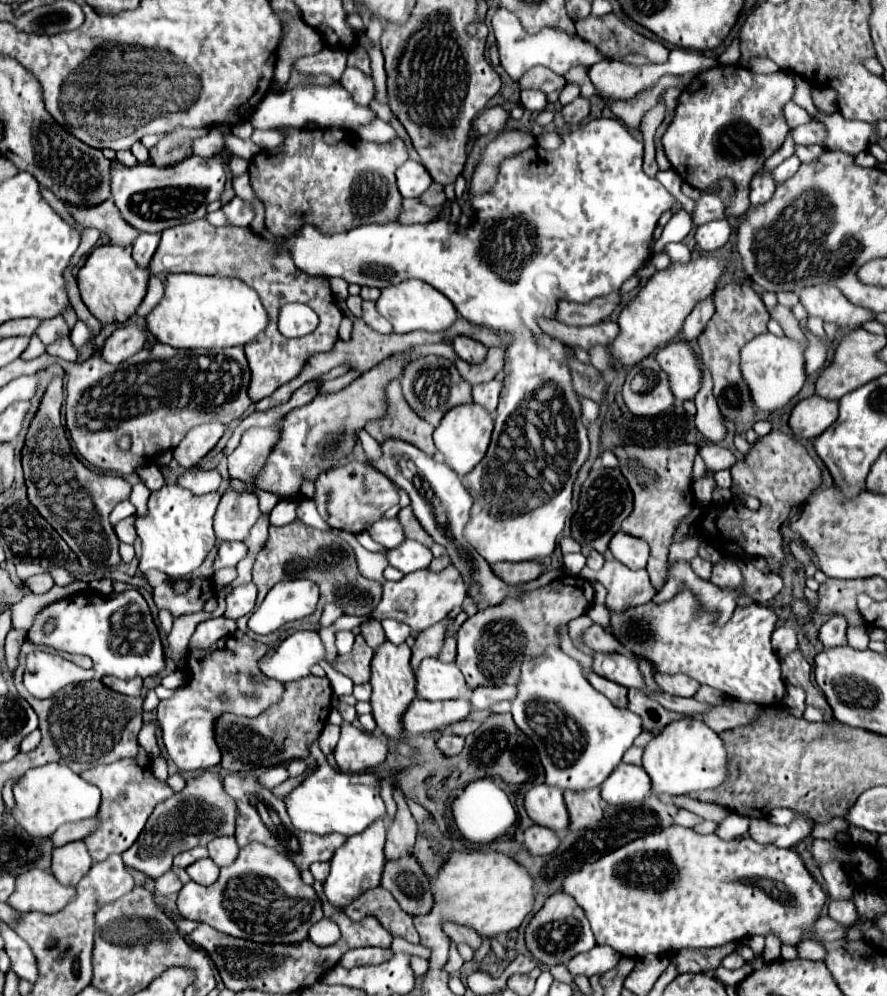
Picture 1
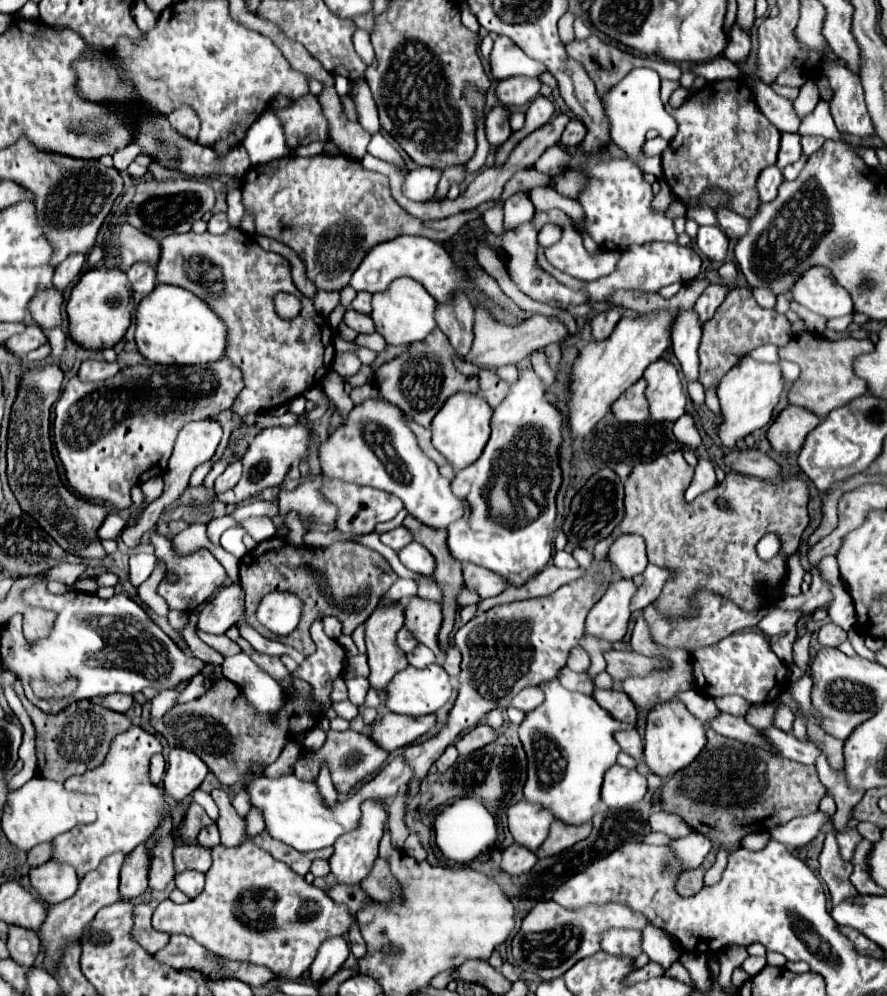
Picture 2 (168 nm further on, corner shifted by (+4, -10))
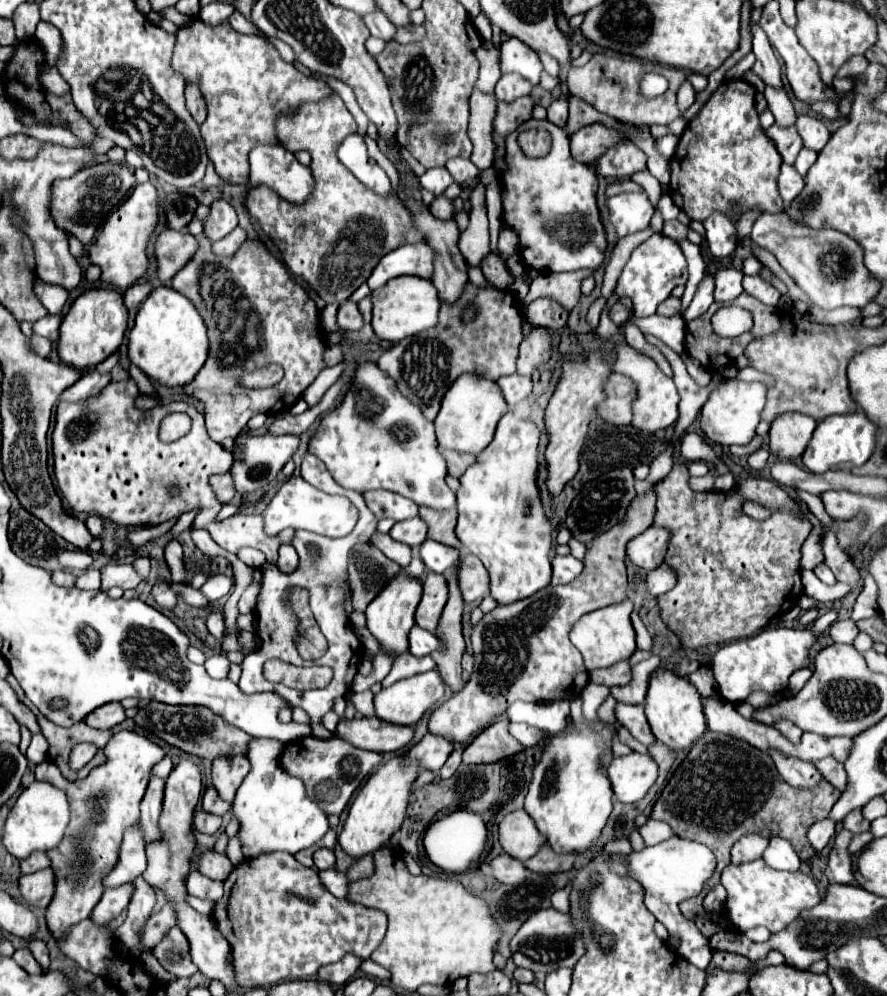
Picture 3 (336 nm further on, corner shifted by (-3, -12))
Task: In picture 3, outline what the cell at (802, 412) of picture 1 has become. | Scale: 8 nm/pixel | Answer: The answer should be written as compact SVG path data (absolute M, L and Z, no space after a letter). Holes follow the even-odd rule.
M785 412L769 426L769 448L781 460L795 460L807 448L817 422L799 412Z

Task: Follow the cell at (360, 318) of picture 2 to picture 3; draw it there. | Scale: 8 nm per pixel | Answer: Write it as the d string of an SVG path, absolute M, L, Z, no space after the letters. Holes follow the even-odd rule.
M347 300L339 306L337 310L337 324L343 328L343 330L359 330L363 328L363 318L357 310L357 304Z

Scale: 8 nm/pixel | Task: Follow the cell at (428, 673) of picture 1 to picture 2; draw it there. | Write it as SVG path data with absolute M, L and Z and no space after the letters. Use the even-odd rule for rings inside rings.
M430 664L426 668L414 668L408 666L406 670L398 672L386 690L386 708L396 714L408 714L408 716L422 716L432 714L440 710L448 698L452 696L452 682L446 670L438 664Z

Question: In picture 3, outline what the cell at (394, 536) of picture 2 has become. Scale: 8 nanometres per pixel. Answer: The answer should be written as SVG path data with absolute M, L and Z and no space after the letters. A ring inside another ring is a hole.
M415 516L415 518L409 518L409 520L395 522L389 536L407 544L407 546L411 546L411 548L417 548L427 538L427 526L425 526L425 522L421 522L419 516Z

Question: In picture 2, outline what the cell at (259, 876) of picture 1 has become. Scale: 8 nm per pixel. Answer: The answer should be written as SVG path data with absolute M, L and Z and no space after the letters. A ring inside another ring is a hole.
M244 842L234 848L214 848L212 868L206 872L206 886L202 894L188 900L186 904L174 904L172 900L164 900L156 906L152 916L152 926L160 932L186 934L214 954L226 956L230 960L244 960L266 966L286 980L300 978L300 974L308 970L314 962L318 946L326 938L346 934L352 922L354 920L350 920L346 906L334 904L320 888L308 884L288 864L274 860L266 850L258 848L252 842Z

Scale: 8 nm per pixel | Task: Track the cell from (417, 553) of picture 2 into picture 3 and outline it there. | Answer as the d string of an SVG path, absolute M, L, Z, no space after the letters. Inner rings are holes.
M425 540L419 548L419 554L421 554L427 570L439 572L439 574L451 570L459 562L457 550L445 546L441 542L433 542L433 540Z

